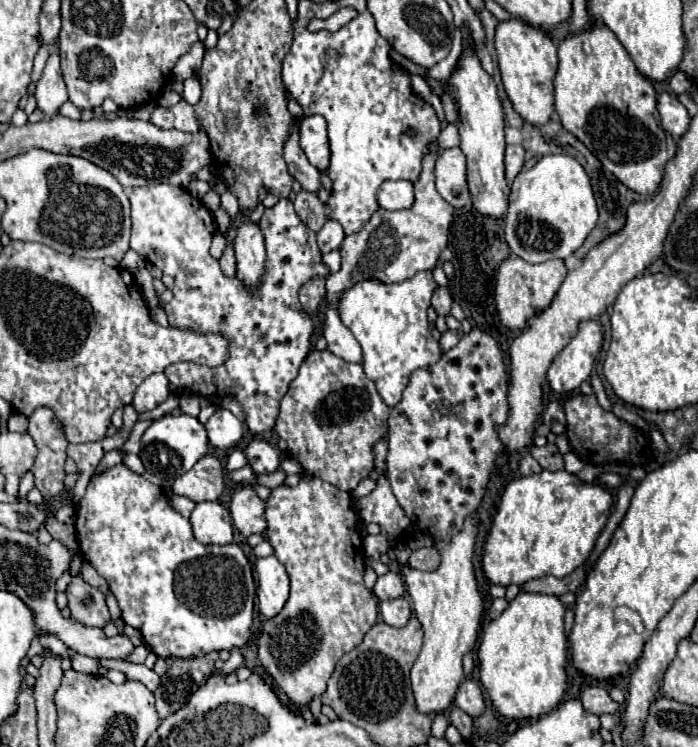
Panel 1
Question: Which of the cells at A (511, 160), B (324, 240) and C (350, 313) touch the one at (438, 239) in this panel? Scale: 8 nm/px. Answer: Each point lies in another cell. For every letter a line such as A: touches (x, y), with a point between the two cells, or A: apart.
A: apart
B: touches (341, 242)
C: touches (380, 281)

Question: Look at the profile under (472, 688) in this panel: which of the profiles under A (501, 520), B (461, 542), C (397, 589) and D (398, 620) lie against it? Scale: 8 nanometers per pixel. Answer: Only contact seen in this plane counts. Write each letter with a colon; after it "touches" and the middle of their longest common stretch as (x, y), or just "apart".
A: apart
B: touches (457, 690)
C: apart
D: apart

